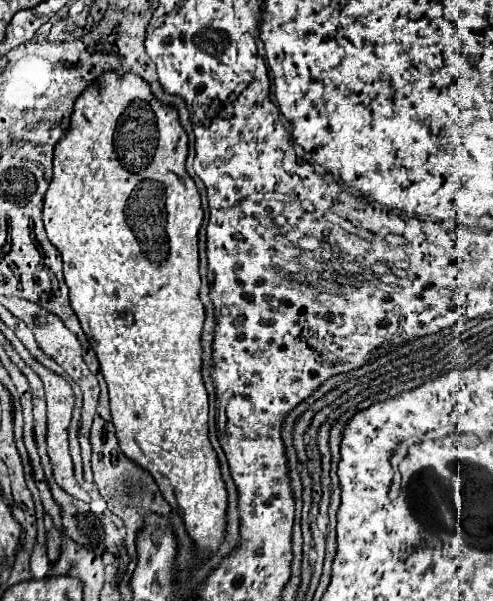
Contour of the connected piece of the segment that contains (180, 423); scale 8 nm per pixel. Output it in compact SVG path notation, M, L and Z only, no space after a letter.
M107 70L101 74L89 88L83 90L83 94L75 100L75 108L71 114L71 124L65 130L65 136L55 146L55 160L53 160L53 180L49 184L49 190L45 194L45 206L43 206L43 222L45 232L51 240L51 244L59 250L63 258L63 274L65 282L69 286L69 300L71 308L75 310L81 328L91 344L91 348L97 354L101 374L109 386L109 400L111 400L111 416L117 430L117 440L121 450L129 456L129 460L141 464L145 470L149 470L165 500L181 514L185 520L189 536L195 540L195 544L201 550L213 552L219 548L219 542L225 534L225 508L227 508L227 490L221 478L219 460L217 454L207 438L207 390L201 380L201 330L203 330L203 304L199 300L199 254L197 254L197 240L199 240L199 228L203 222L203 210L197 186L193 178L185 170L185 160L189 154L187 146L187 132L183 130L179 122L179 114L173 104L161 104L153 92L149 82L145 82L141 76L133 72L119 74L115 70Z

